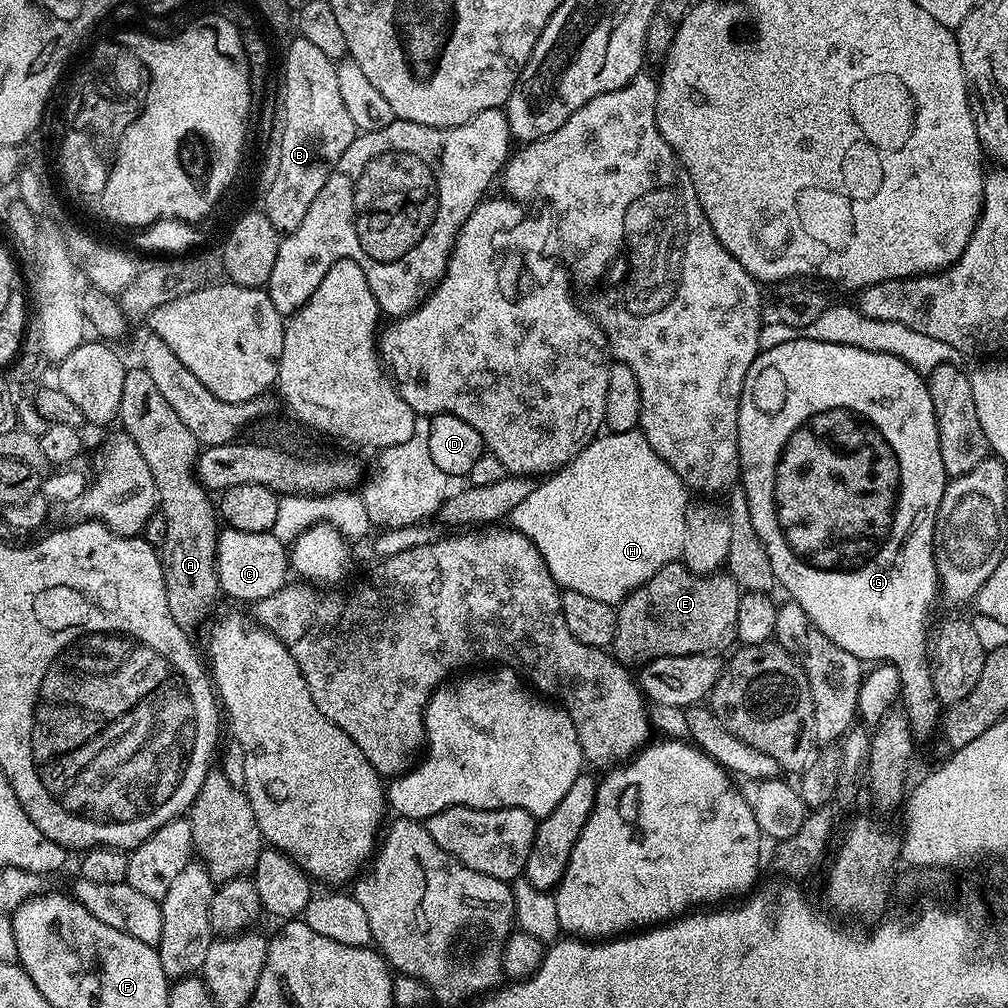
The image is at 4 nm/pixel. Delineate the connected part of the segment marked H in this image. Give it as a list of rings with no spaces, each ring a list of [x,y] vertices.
[[[639,430],[635,432],[608,432],[589,440],[587,446],[579,454],[572,457],[570,463],[551,473],[547,478],[541,479],[537,483],[536,489],[519,506],[514,506],[510,524],[515,531],[530,538],[530,542],[536,547],[538,554],[542,554],[548,567],[548,573],[556,579],[561,589],[586,594],[590,598],[595,598],[597,602],[606,602],[616,606],[638,586],[645,584],[651,576],[658,574],[658,570],[662,570],[662,566],[675,564],[681,559],[683,542],[686,537],[686,513],[690,505],[688,496],[690,497],[690,490],[684,485],[682,478],[678,478],[678,474],[674,474],[674,470],[670,470],[670,466],[666,466],[666,462],[662,462],[662,458],[658,458],[658,454],[652,449],[650,442],[646,442],[643,432]]]

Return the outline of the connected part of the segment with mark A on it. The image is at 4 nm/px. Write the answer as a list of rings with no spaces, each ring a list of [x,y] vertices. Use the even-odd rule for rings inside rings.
[[[142,366],[129,367],[124,373],[118,424],[124,427],[121,429],[138,446],[138,450],[142,450],[142,458],[146,458],[146,466],[150,466],[152,471],[152,477],[156,483],[158,510],[166,518],[162,563],[166,582],[166,598],[170,602],[170,614],[174,614],[174,622],[178,622],[181,628],[192,630],[195,624],[202,623],[203,625],[213,615],[211,612],[216,608],[216,599],[221,599],[222,596],[216,573],[218,508],[208,489],[203,488],[200,481],[197,480],[195,473],[196,458],[202,451],[202,445],[177,414],[174,414],[173,407],[162,398],[161,391],[154,386],[153,379]]]

